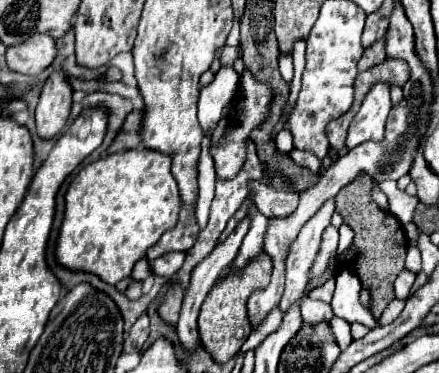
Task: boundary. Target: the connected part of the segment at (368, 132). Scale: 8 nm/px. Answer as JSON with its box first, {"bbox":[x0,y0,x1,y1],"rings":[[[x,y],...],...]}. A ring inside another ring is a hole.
{"bbox":[347,82,391,148],"rings":[[[375,82],[355,114],[351,126],[349,126],[349,136],[347,136],[347,148],[353,148],[355,142],[383,142],[385,138],[385,122],[391,112],[391,100],[389,100],[389,82]]]}

